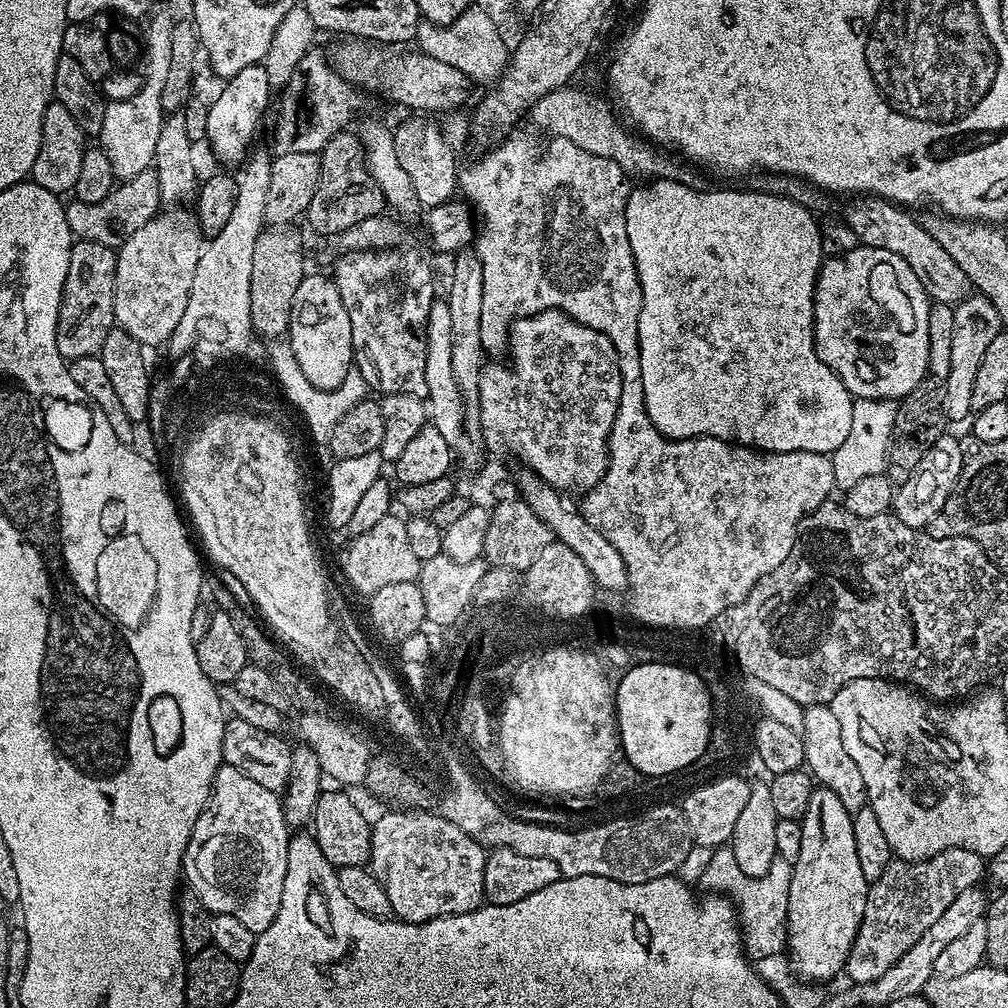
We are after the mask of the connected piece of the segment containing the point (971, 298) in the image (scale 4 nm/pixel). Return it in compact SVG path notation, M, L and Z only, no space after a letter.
M969 294L954 307L954 339L950 354L950 374L943 377L942 383L946 402L944 415L949 421L969 419L972 412L970 394L974 394L974 378L978 374L978 365L982 363L990 342L1002 331L1000 315L994 310L994 302L981 294Z

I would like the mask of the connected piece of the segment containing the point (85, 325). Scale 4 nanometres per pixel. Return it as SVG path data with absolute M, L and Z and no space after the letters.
M76 240L70 249L70 266L56 319L56 345L65 361L94 356L102 350L106 334L116 324L116 252L102 242Z

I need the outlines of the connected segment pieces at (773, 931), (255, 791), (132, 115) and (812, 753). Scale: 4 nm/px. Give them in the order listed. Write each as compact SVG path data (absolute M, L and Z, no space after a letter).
M721 845L712 851L710 863L705 873L697 880L703 893L724 895L735 905L737 923L741 930L744 955L749 961L766 958L767 955L778 954L786 946L786 925L789 910L790 878L792 865L777 857L770 864L766 874L750 876L742 872L729 845Z
M221 763L212 783L208 805L202 810L198 822L194 822L194 830L188 839L188 855L182 869L183 879L186 884L188 880L187 887L198 894L208 913L230 914L230 918L238 918L238 922L243 922L250 931L262 933L266 926L270 926L270 922L274 922L274 914L278 914L278 906L282 902L289 839L290 827L284 821L281 797L266 790L266 786L254 782L254 778L246 778L242 770L234 770L234 766Z
M137 87L133 92L133 96L125 100L109 99L105 103L102 130L98 133L98 146L106 158L110 158L110 166L114 168L117 181L134 178L134 168L146 170L152 167L154 146L158 143L158 134L162 134L166 119L162 94L158 94L158 90Z
M814 704L804 709L805 726L804 763L807 771L812 773L813 781L819 787L834 790L846 810L855 814L869 803L866 782L862 782L862 774L854 758L846 754L846 745L842 742L842 730L838 726L838 718L834 718L831 707L826 704Z

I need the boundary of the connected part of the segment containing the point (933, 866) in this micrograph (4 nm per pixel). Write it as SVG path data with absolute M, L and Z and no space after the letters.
M961 848L942 850L928 860L909 862L899 858L893 859L892 864L886 866L886 874L882 874L882 878L871 881L864 917L860 923L858 934L854 938L854 946L848 955L846 976L849 977L847 979L854 984L869 984L882 978L882 974L886 974L890 967L894 966L915 942L918 942L930 925L938 922L942 910L946 910L946 906L950 906L954 902L954 898L958 898L958 894L962 894L962 890L977 887L981 883L980 880L985 872L985 857Z

